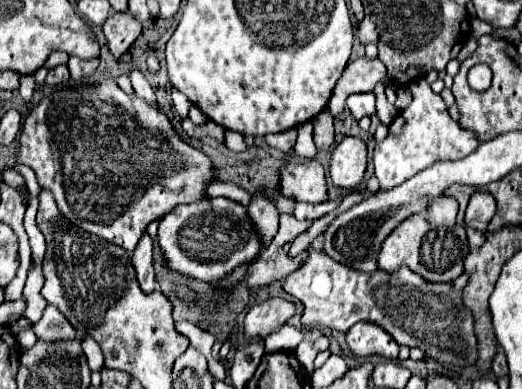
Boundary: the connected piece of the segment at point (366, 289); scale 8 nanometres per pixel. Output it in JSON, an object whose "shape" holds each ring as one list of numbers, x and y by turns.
{"shape":[[310,249,306,263,286,277,284,291,304,305,304,327,338,329,346,333,358,321,372,321,386,329,400,345,420,347,428,357,440,363,470,367,476,361,474,319,460,295,454,293,450,283,430,283,408,267,400,267,396,273,358,273,334,263,326,253]]}

